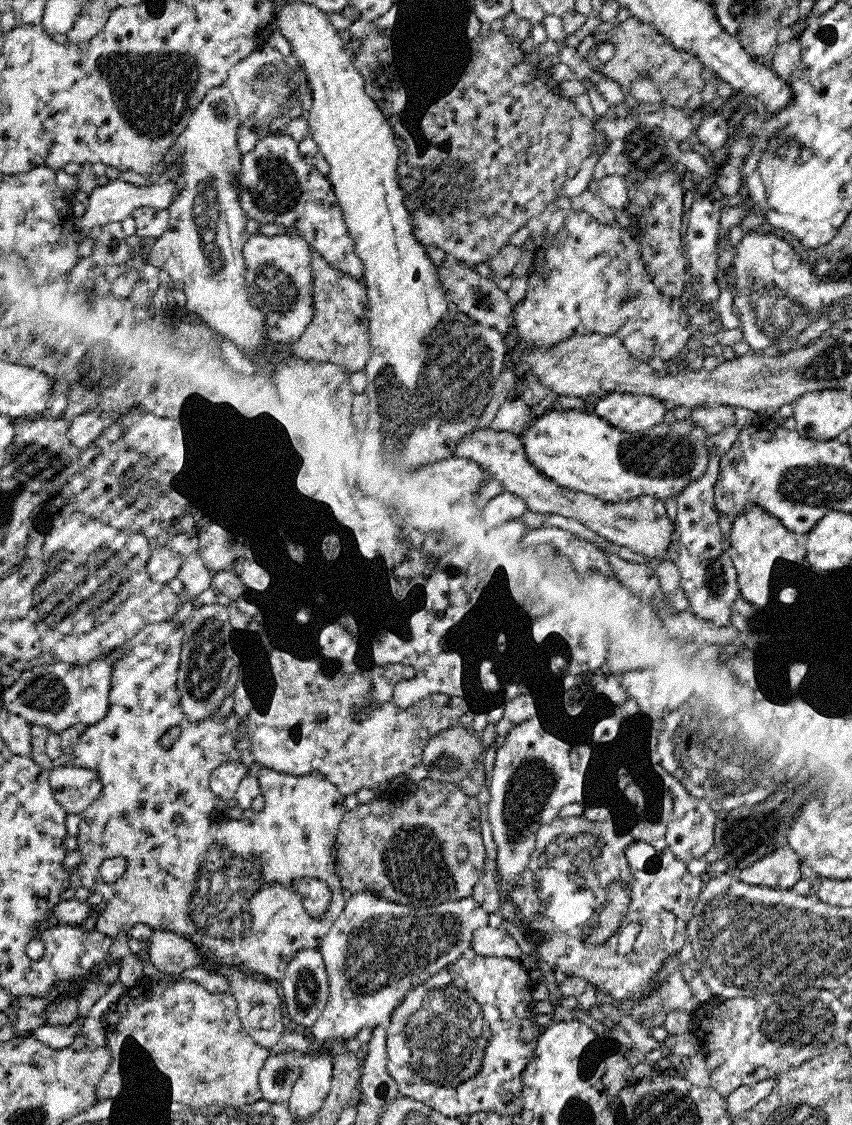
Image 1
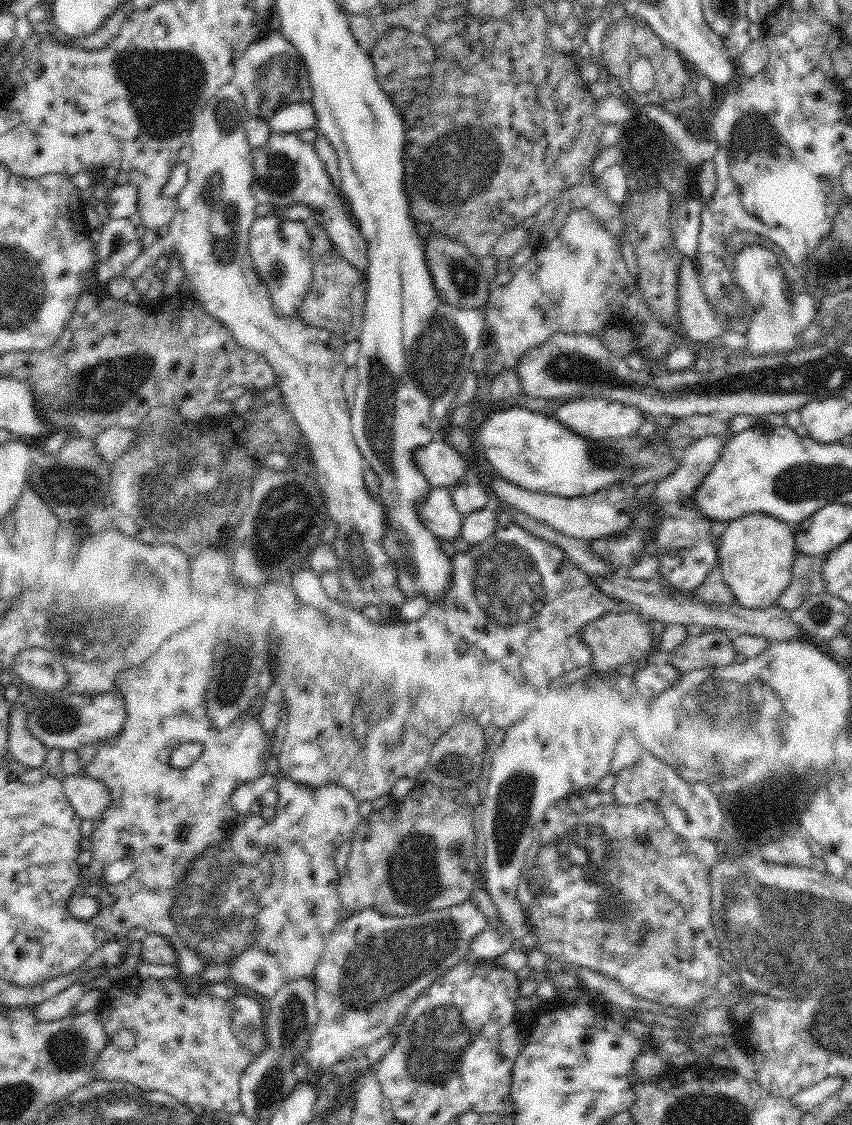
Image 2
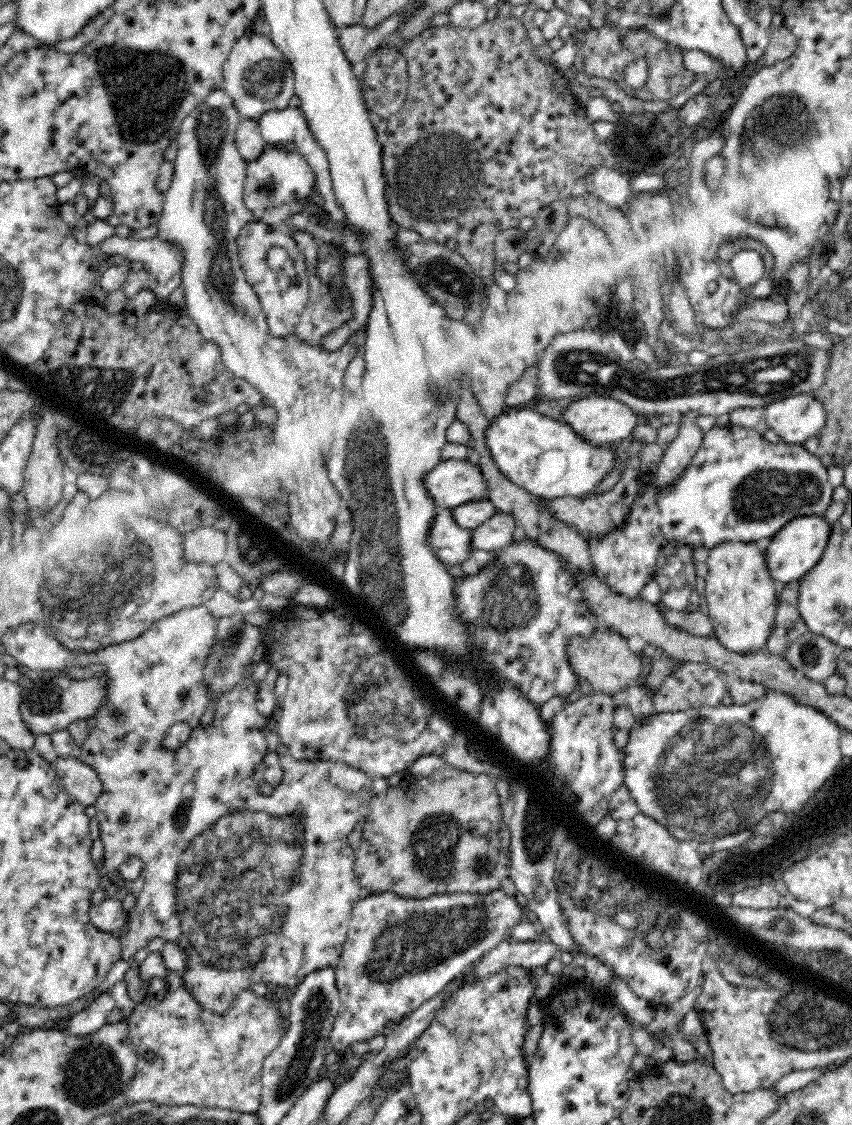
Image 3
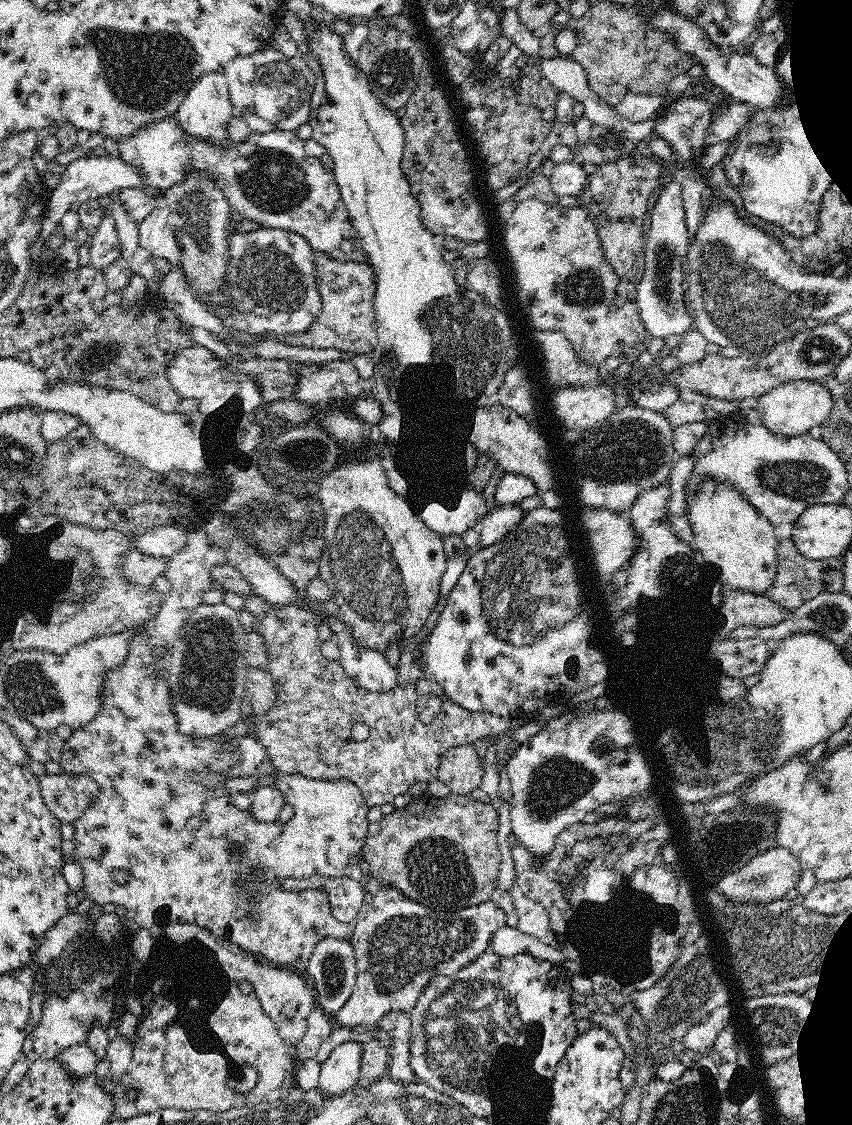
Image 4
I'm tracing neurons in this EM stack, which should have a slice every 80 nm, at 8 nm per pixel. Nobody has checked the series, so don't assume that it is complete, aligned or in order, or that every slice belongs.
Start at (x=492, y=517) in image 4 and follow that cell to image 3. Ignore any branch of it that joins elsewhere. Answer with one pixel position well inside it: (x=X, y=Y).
(x=495, y=533)

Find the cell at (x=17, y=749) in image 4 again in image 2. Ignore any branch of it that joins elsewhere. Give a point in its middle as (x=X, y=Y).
(x=24, y=749)

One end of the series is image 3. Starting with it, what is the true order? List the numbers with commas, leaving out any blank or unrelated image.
3, 2, 1, 4

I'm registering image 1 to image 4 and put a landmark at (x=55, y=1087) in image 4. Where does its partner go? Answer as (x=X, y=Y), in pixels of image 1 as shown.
(x=25, y=1071)

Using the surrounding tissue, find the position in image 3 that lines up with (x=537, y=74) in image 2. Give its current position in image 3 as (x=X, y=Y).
(x=509, y=86)

